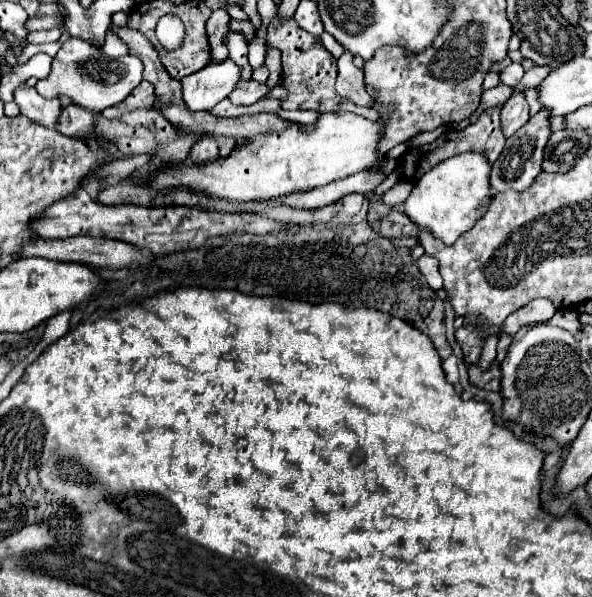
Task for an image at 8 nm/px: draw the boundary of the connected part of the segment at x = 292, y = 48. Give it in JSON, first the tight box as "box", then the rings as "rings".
{"box":[267,16,371,116],"rings":[[[275,16],[267,24],[267,44],[281,50],[283,54],[283,76],[281,82],[289,90],[289,98],[281,102],[285,110],[317,110],[317,112],[339,112],[349,110],[363,116],[371,116],[371,110],[357,108],[347,98],[339,96],[335,91],[335,77],[337,77],[337,64],[335,58],[323,48],[317,36],[311,36],[309,32],[297,28],[295,18],[283,18]]]}

